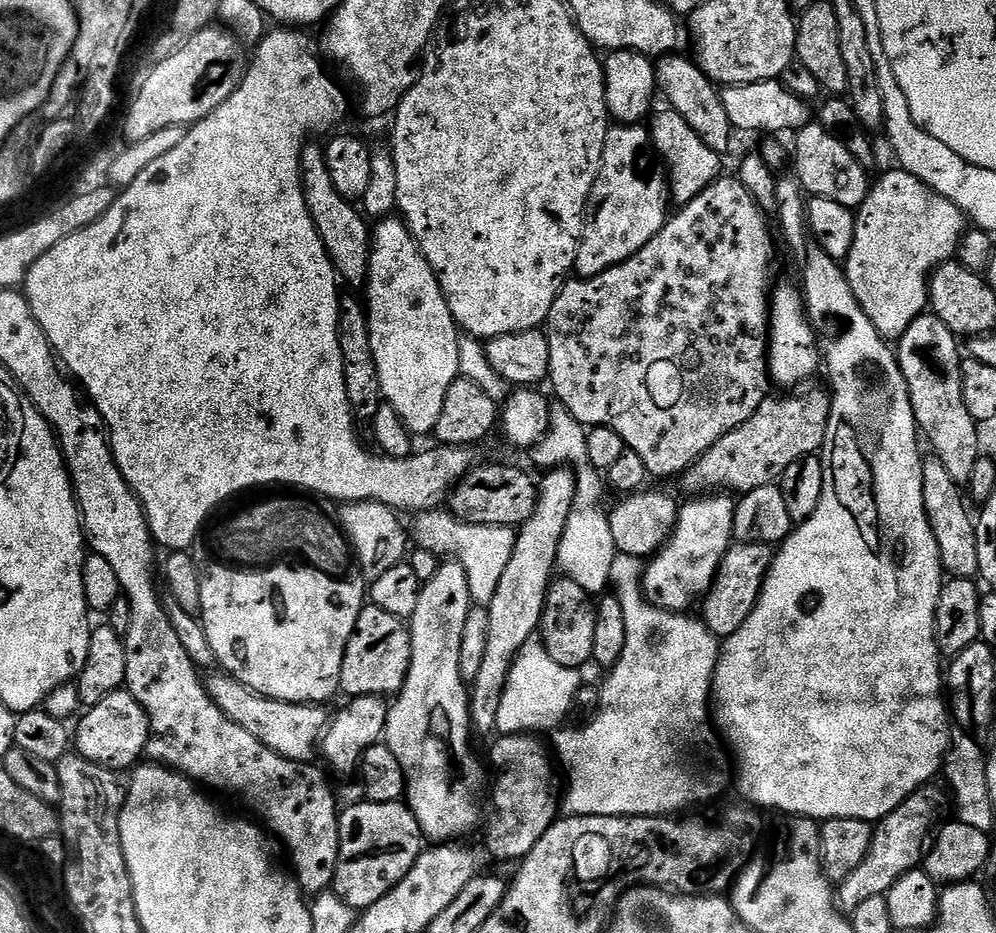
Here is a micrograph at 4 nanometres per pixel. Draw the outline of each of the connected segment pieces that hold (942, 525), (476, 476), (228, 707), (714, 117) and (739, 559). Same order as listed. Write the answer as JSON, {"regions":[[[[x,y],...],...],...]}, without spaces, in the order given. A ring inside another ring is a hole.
{"regions":[[[[928,454],[923,455],[921,460],[923,506],[926,507],[927,520],[934,531],[935,541],[938,542],[945,573],[955,579],[975,579],[980,573],[976,525],[968,514],[965,497],[940,460]],[[932,466],[936,473],[932,472]]],[[[477,463],[452,489],[446,504],[457,521],[465,524],[476,524],[479,528],[512,528],[524,524],[526,518],[534,514],[537,487],[537,481],[531,480],[520,468],[511,468],[508,464]]],[[[223,670],[213,671],[212,674],[213,676],[207,677],[206,680],[208,693],[214,706],[218,706],[218,710],[222,710],[222,714],[226,714],[230,722],[254,734],[258,742],[274,750],[274,754],[282,754],[282,758],[308,762],[313,759],[315,752],[317,755],[324,729],[330,723],[327,707],[318,704],[291,704],[269,696],[259,696],[258,693],[251,692],[241,680],[234,679]]],[[[669,54],[661,56],[655,61],[656,87],[669,100],[671,111],[682,114],[689,126],[697,132],[710,146],[710,150],[724,154],[727,153],[730,142],[734,137],[734,127],[727,117],[723,106],[723,98],[717,85],[708,79],[708,75],[700,69],[695,59],[684,57],[684,54]]],[[[736,542],[728,549],[723,562],[720,564],[712,589],[708,591],[707,596],[702,601],[704,625],[717,638],[733,636],[742,626],[742,622],[746,622],[746,618],[750,618],[750,614],[760,597],[764,579],[768,576],[773,555],[774,548],[770,544],[741,544]]]]}

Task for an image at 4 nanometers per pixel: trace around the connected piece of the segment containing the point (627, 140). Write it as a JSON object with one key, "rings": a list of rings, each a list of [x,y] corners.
{"rings":[[[617,123],[609,127],[600,173],[588,196],[586,212],[588,217],[584,221],[584,232],[576,245],[574,272],[580,278],[597,276],[610,270],[615,264],[626,262],[634,254],[638,254],[638,250],[642,250],[646,242],[654,239],[658,230],[662,230],[670,215],[670,200],[666,195],[666,172],[654,155],[649,129],[643,123]]]}

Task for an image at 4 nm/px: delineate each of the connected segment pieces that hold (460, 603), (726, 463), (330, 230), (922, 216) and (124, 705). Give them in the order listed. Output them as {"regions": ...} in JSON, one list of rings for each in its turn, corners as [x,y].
{"regions":[[[[456,559],[441,563],[434,578],[423,581],[418,610],[410,621],[412,661],[406,680],[391,701],[383,743],[394,750],[394,758],[404,771],[406,803],[418,818],[425,837],[432,842],[456,842],[480,824],[480,764],[472,757],[472,715],[468,705],[469,685],[458,670],[460,651],[464,645],[466,618],[473,611],[472,595],[466,570]]],[[[816,388],[801,396],[769,395],[742,426],[730,430],[730,434],[722,434],[706,454],[682,473],[678,483],[688,494],[716,494],[721,490],[743,494],[758,490],[758,486],[776,484],[790,462],[798,462],[798,458],[823,449],[831,409],[832,397],[825,389],[823,392]]],[[[309,142],[300,151],[300,183],[310,218],[326,246],[326,254],[334,266],[337,277],[352,288],[363,289],[368,278],[368,254],[372,249],[370,224],[355,203],[349,202],[334,190],[330,170],[326,170],[324,149],[316,142]]],[[[907,170],[888,172],[880,181],[868,189],[868,197],[860,204],[855,213],[856,229],[850,254],[843,265],[848,275],[850,290],[858,298],[858,306],[874,322],[880,335],[889,342],[899,341],[906,334],[907,327],[926,312],[930,301],[928,286],[930,277],[941,264],[949,263],[955,257],[956,248],[966,231],[966,217],[954,202],[938,194],[921,177]]],[[[121,690],[102,698],[102,702],[91,705],[84,717],[79,717],[80,725],[74,728],[74,748],[79,756],[94,762],[98,766],[106,766],[117,770],[132,770],[141,763],[148,747],[148,716],[144,708],[126,690]]]]}

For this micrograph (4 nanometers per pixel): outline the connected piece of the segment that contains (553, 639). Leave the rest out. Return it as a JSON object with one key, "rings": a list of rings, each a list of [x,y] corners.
{"rings":[[[567,578],[553,579],[548,586],[548,597],[544,603],[544,613],[540,619],[538,639],[543,644],[546,654],[554,662],[567,668],[583,669],[583,664],[591,665],[594,654],[594,622],[596,604],[578,582]]]}

